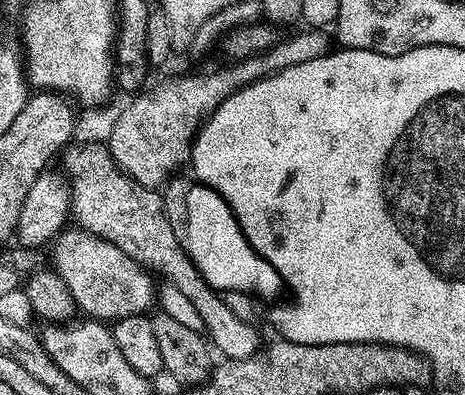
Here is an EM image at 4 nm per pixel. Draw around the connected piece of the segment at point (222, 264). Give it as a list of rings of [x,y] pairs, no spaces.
[[[192,185],[184,197],[182,240],[188,257],[194,263],[194,267],[198,267],[202,279],[206,279],[211,289],[223,291],[225,294],[253,293],[256,297],[278,296],[280,289],[282,290],[278,271],[274,271],[274,267],[265,257],[252,250],[226,199],[222,199],[222,195],[218,195],[218,191],[214,191],[209,185]]]

